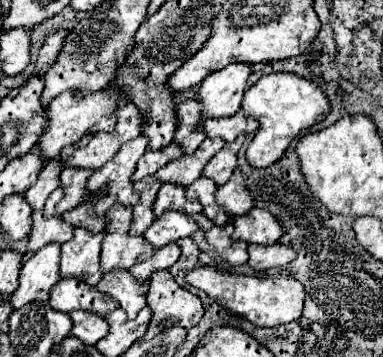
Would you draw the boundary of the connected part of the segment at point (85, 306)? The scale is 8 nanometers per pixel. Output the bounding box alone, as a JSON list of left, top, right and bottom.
[48,279,118,317]

